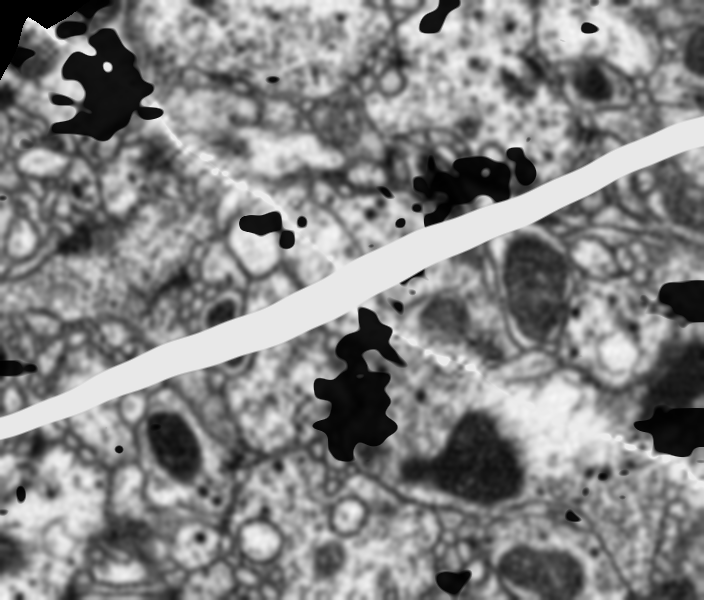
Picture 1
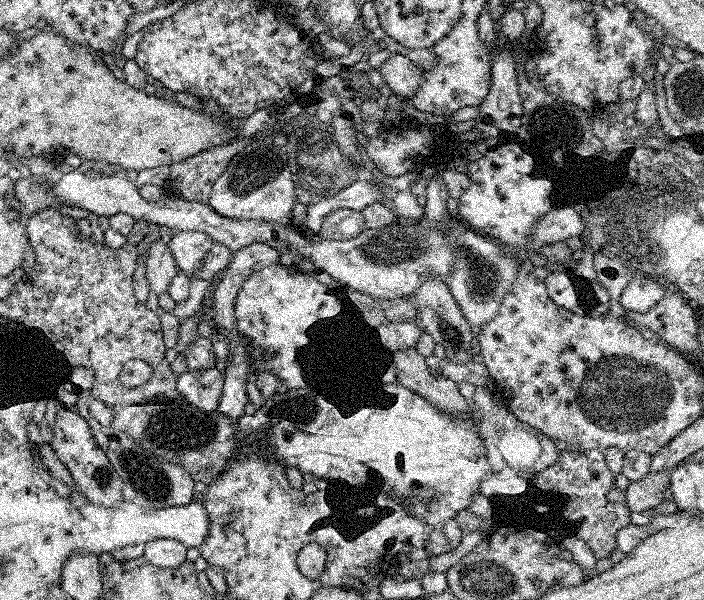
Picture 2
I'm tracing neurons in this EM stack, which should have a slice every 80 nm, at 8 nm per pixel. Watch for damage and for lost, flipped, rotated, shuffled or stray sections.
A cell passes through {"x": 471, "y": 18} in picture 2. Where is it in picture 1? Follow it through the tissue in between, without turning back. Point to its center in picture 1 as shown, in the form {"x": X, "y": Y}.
{"x": 461, "y": 59}

